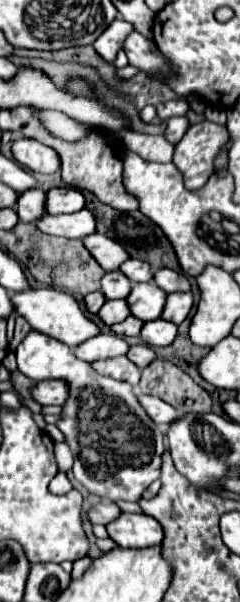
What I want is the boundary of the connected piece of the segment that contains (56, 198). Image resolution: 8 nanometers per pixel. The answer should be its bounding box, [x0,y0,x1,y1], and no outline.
[45,186,85,214]

